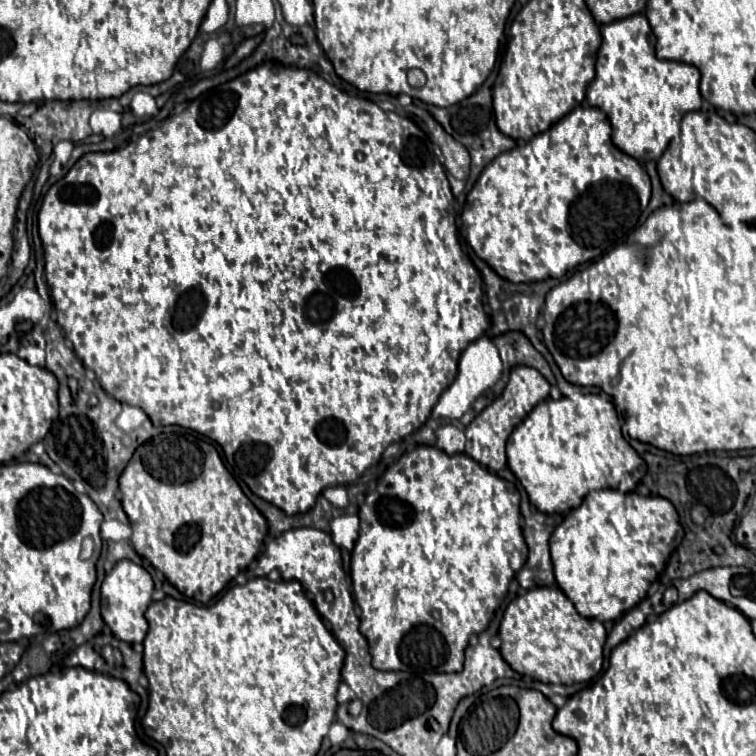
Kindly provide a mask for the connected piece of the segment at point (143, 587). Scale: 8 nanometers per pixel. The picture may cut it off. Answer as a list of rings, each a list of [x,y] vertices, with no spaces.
[[[121,560],[113,566],[113,570],[105,576],[101,586],[101,616],[105,624],[111,628],[115,638],[129,644],[143,642],[149,628],[143,614],[151,602],[151,596],[153,596],[153,578],[143,566],[131,560]]]

